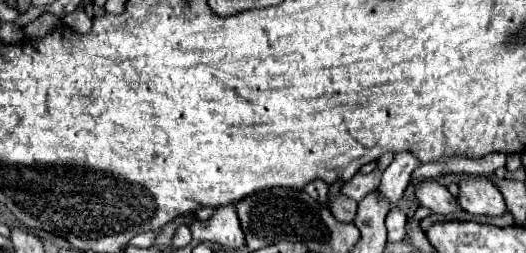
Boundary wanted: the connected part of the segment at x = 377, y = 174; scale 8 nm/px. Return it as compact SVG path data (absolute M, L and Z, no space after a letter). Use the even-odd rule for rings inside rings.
M393 153L381 155L381 157L377 159L377 167L375 167L373 173L369 173L369 175L355 175L351 181L347 181L347 183L343 185L341 191L343 191L347 197L351 197L351 199L361 201L369 191L373 191L373 189L379 187L379 179L381 179L383 171L387 169L387 165L391 163L391 159L393 159Z

